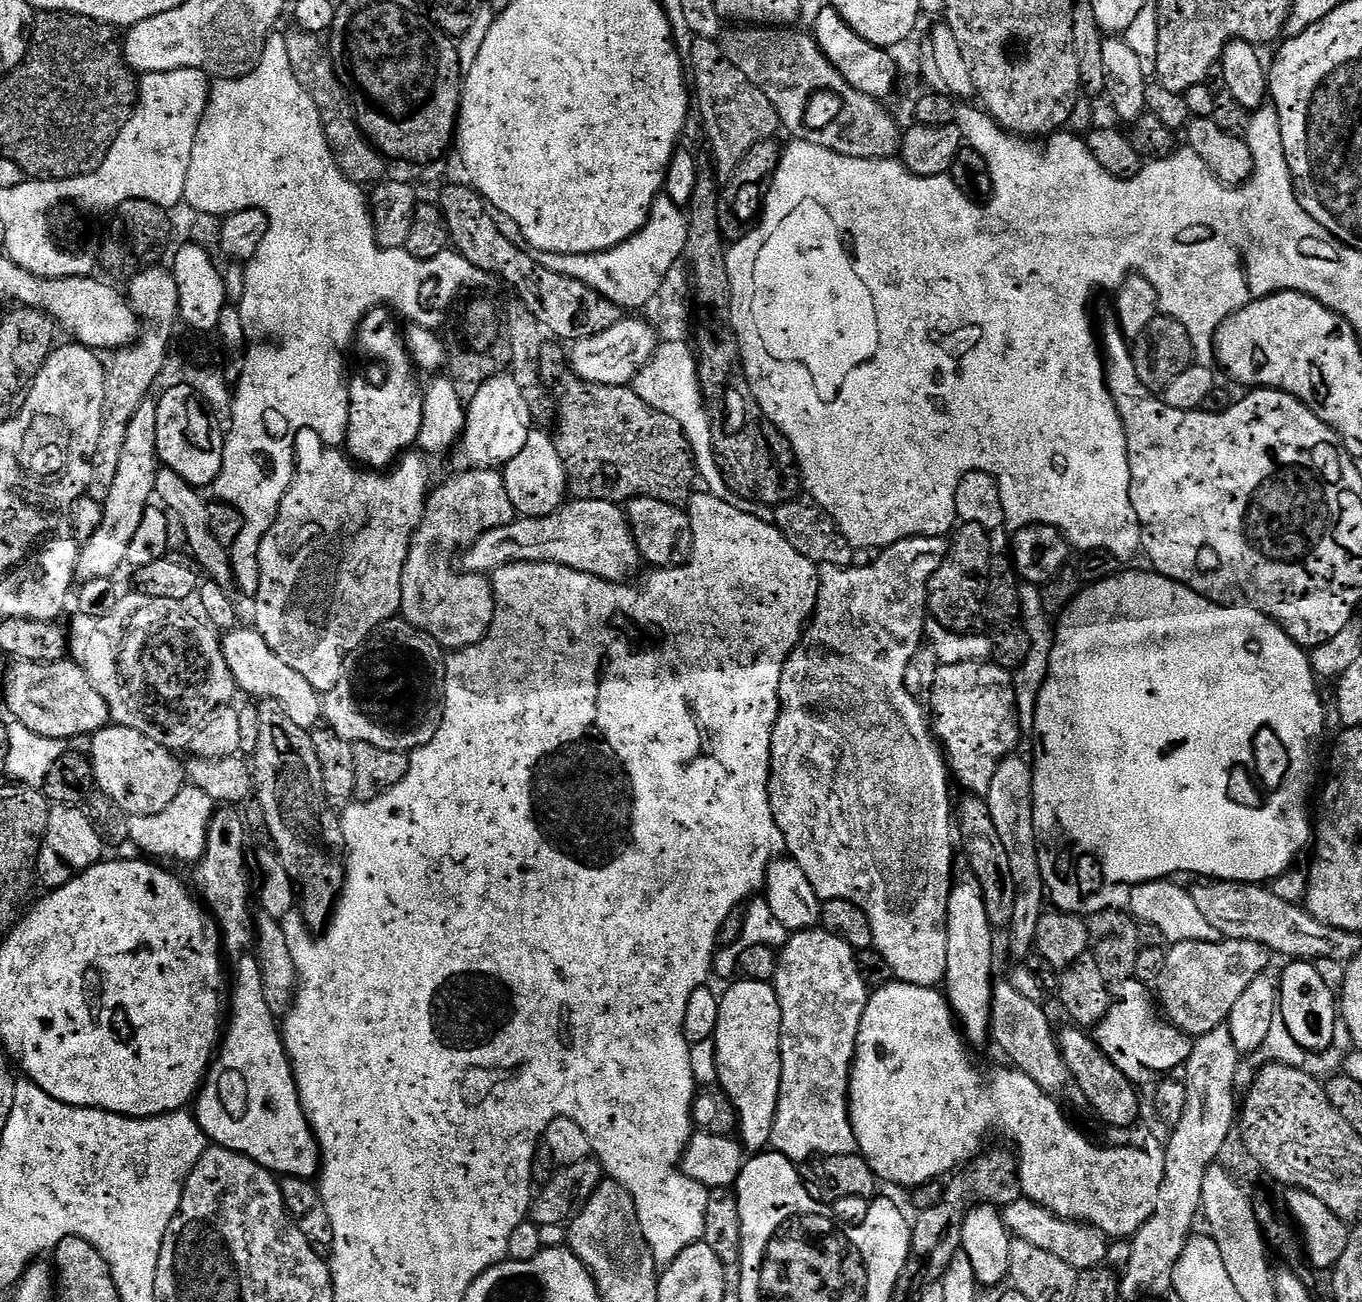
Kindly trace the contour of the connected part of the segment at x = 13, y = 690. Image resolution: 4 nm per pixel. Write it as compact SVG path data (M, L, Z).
M69 658L58 662L17 659L4 680L6 707L28 728L53 741L88 736L109 727L108 700L91 680L89 669Z

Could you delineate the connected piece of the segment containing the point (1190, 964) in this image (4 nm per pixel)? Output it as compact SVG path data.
M1213 942L1210 944L1197 944L1184 961L1179 962L1173 978L1162 991L1164 1004L1162 1008L1165 1017L1171 1021L1180 1032L1193 1038L1208 1036L1220 1029L1236 1012L1239 1004L1245 1004L1253 1010L1269 1003L1268 998L1280 984L1284 976L1285 956L1262 945Z

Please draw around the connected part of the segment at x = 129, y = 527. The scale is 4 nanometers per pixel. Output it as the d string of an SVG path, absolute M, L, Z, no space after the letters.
M146 402L130 423L117 476L107 489L108 501L105 499L102 504L104 517L100 529L87 537L86 543L80 550L78 572L85 581L115 577L120 572L119 568L125 567L128 552L132 550L132 543L139 534L141 524L145 522L145 515L150 508L148 499L153 499L156 476L162 468L157 430L156 409L151 403Z

